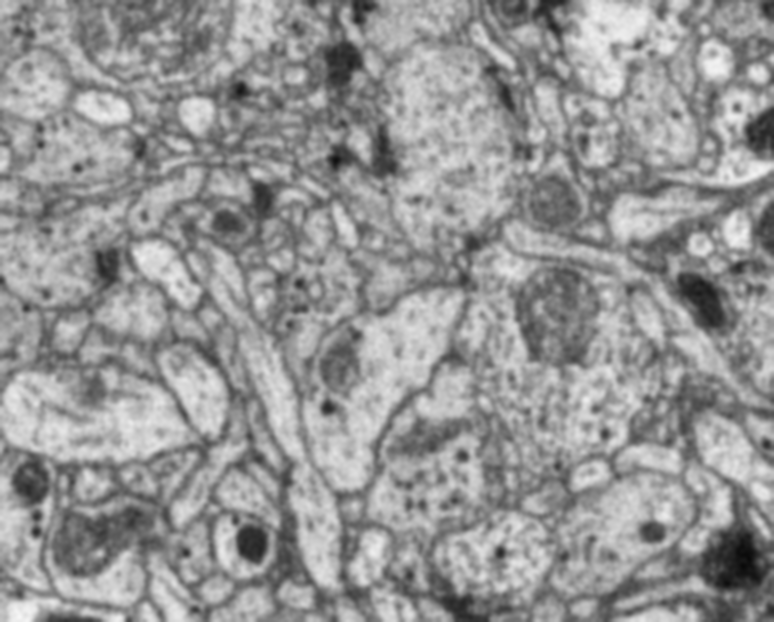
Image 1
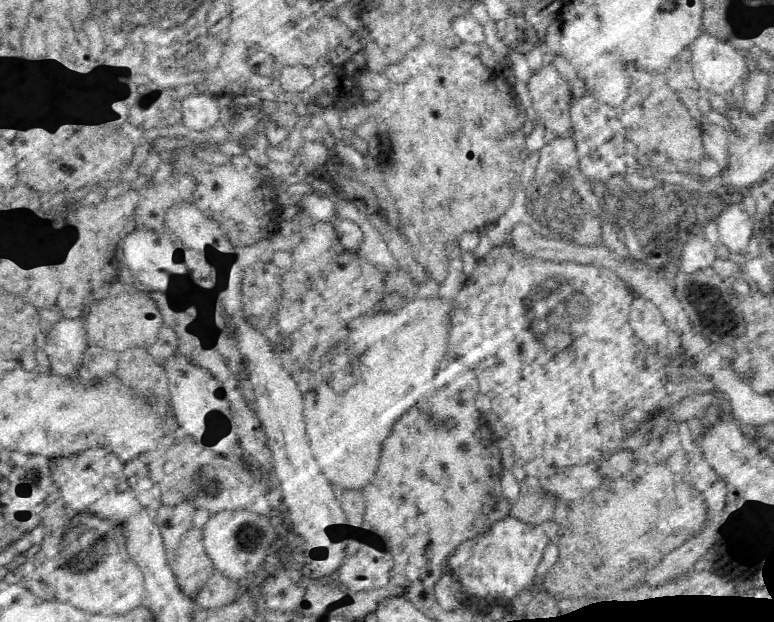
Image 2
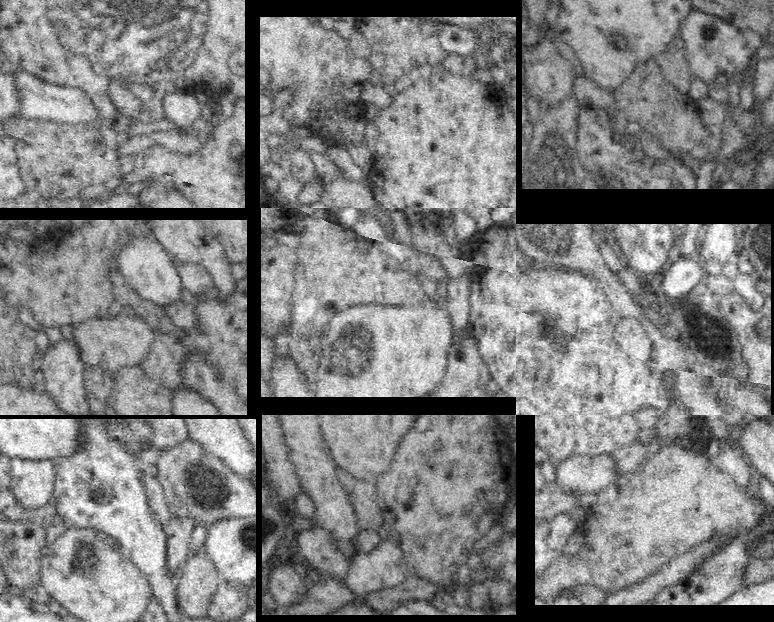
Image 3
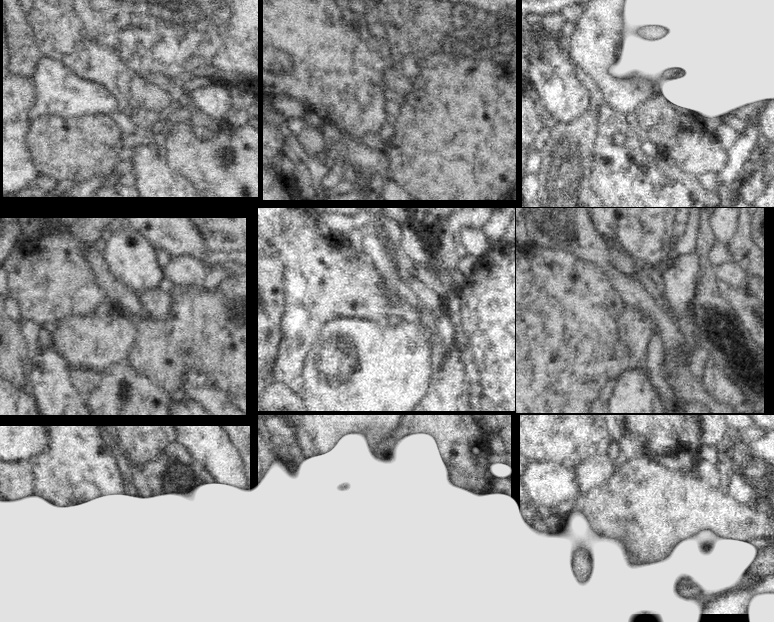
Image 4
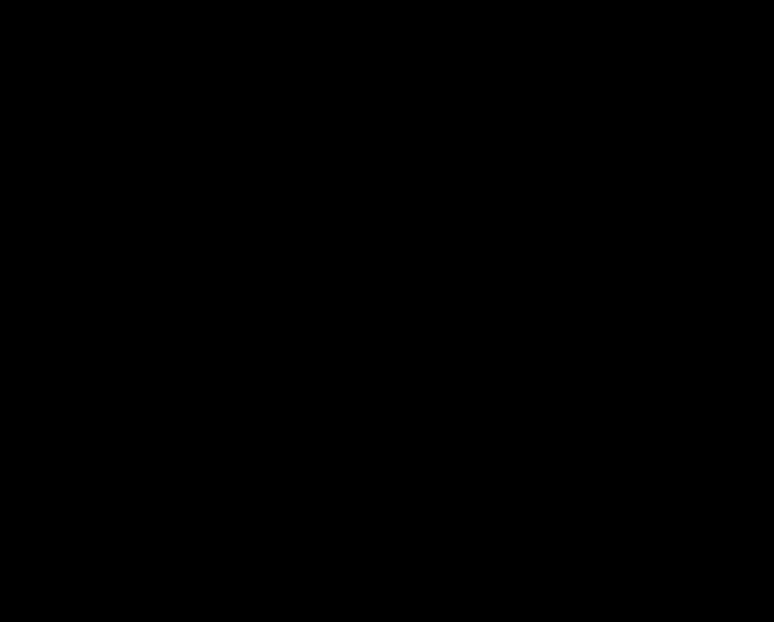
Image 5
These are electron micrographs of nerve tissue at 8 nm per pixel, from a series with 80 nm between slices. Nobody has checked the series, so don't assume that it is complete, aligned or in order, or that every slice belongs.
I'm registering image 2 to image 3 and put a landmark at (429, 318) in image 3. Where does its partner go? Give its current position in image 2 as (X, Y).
(417, 333)

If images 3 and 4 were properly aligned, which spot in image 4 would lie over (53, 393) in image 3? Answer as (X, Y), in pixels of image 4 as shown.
(42, 388)

